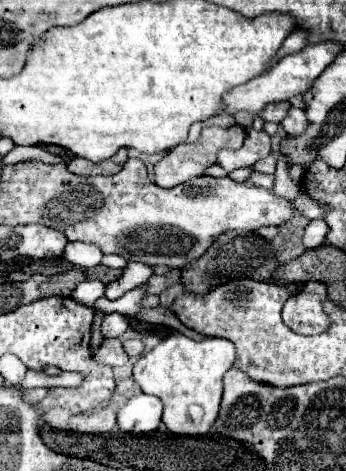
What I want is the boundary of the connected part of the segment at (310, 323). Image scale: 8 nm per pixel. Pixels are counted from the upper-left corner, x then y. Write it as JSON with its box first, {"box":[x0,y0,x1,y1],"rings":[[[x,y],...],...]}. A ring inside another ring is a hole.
{"box":[284,282,328,334],"rings":[[[308,282],[304,292],[288,298],[284,304],[284,324],[296,334],[322,334],[328,330],[328,314],[322,310],[324,300],[328,300],[326,286],[320,282]]]}

